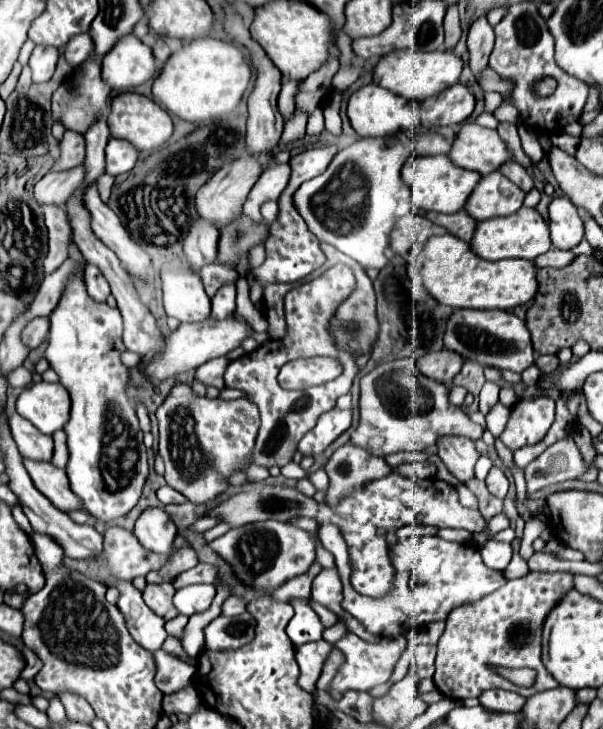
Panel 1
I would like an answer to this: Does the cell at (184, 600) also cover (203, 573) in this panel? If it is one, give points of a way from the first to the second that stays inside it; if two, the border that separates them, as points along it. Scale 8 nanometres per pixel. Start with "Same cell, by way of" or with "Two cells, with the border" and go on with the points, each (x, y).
Two cells, with the border (176, 590), (180, 590), (185, 586), (190, 586), (198, 583), (215, 584)

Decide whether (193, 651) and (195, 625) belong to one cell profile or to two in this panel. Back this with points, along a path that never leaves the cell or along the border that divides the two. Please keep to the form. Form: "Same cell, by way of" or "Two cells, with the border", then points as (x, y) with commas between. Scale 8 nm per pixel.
Same cell, by way of (193, 638)

